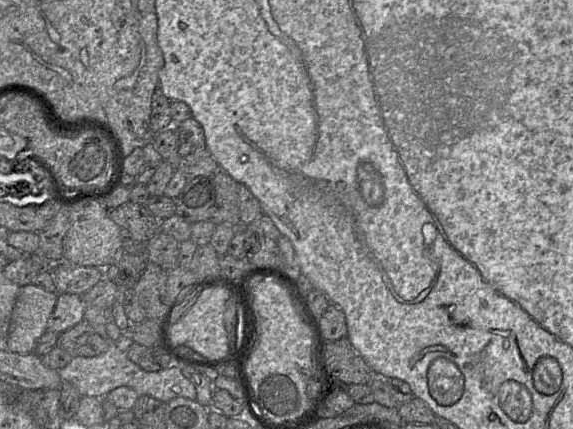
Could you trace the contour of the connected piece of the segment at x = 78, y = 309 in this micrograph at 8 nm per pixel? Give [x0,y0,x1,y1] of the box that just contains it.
[47,294,86,334]

